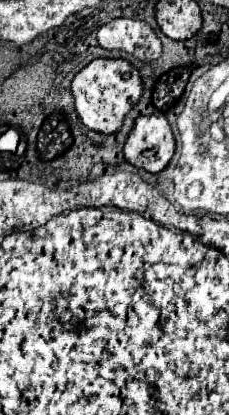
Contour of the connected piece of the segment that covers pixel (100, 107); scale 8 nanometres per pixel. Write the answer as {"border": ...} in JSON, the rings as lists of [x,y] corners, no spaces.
{"border":[[[95,58],[83,70],[79,70],[71,82],[71,94],[75,98],[75,110],[81,122],[97,132],[117,132],[125,114],[141,96],[141,76],[123,58]]]}

